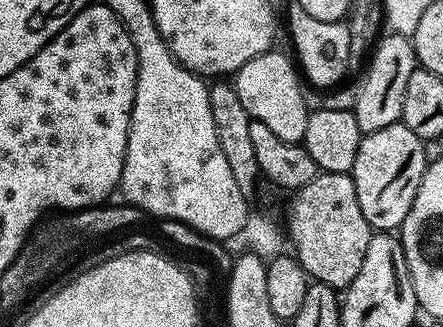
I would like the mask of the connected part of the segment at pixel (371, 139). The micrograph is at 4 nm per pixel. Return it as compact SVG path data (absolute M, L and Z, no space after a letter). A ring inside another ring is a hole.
M402 121L362 137L351 173L355 192L359 196L359 208L363 208L363 216L367 216L367 224L372 226L374 231L393 232L403 224L403 220L407 220L407 212L411 212L411 204L415 204L419 184L425 175L425 150L426 143L422 142L419 136L415 136L415 132L411 132L411 128L407 128Z

